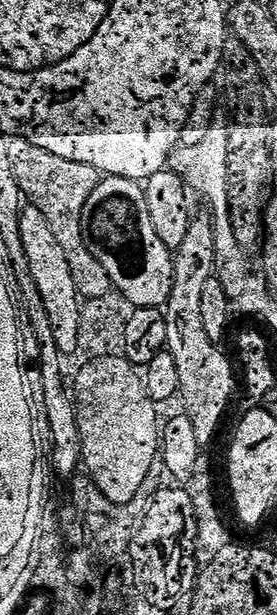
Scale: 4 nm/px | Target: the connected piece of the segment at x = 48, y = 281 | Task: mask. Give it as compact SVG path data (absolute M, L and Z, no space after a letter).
M26 206L20 215L20 225L22 226L22 250L26 254L26 262L30 262L30 275L38 286L38 294L42 294L46 314L50 314L50 326L54 326L58 352L65 357L77 354L81 351L78 338L82 292L74 282L70 253L62 246L62 242L58 242L58 238L54 238L54 230L50 230L50 222L46 222L46 214L42 214L42 210Z

